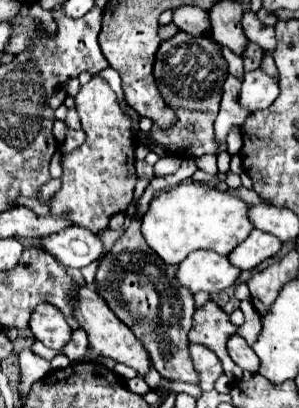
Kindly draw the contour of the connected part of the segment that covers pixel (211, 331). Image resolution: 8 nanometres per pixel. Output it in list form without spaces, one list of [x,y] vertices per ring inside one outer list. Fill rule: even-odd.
[[[209,299],[193,315],[193,329],[189,331],[189,341],[203,343],[209,349],[213,349],[217,353],[217,357],[225,363],[227,377],[235,383],[243,377],[243,369],[231,361],[231,357],[225,349],[225,341],[233,333],[237,333],[237,327],[229,321],[229,315],[215,301]]]

